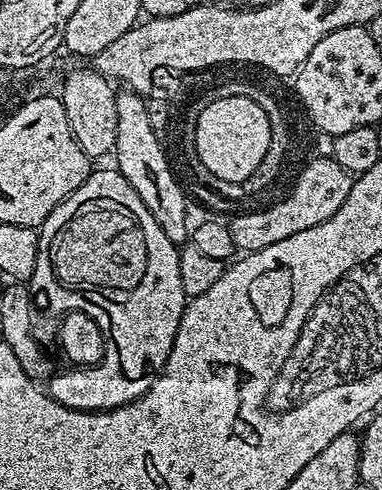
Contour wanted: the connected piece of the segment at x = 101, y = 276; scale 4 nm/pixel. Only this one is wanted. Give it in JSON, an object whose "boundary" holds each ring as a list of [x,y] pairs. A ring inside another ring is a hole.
{"boundary":[[[112,166],[109,168],[97,167],[90,173],[86,182],[82,182],[82,186],[78,186],[78,190],[74,190],[74,194],[70,194],[44,219],[44,223],[38,229],[38,235],[40,237],[38,262],[34,266],[34,274],[30,281],[35,303],[39,307],[40,304],[44,308],[52,307],[54,311],[60,312],[59,314],[85,312],[87,316],[94,318],[98,330],[104,335],[104,353],[100,363],[91,366],[72,366],[69,367],[69,372],[58,373],[49,384],[46,384],[48,395],[53,396],[58,402],[62,402],[62,406],[83,412],[109,412],[111,408],[121,408],[134,402],[142,394],[146,394],[146,390],[152,388],[156,377],[163,372],[164,363],[174,344],[174,334],[178,334],[178,326],[182,322],[186,297],[182,290],[182,274],[178,274],[180,248],[172,244],[170,238],[166,238],[166,234],[162,234],[162,226],[158,226],[158,222],[154,222],[154,214],[150,214],[150,210],[146,210],[142,198],[138,198],[138,194],[134,190],[134,186],[130,186],[130,182],[126,182],[126,178],[122,178],[120,171]]]}

